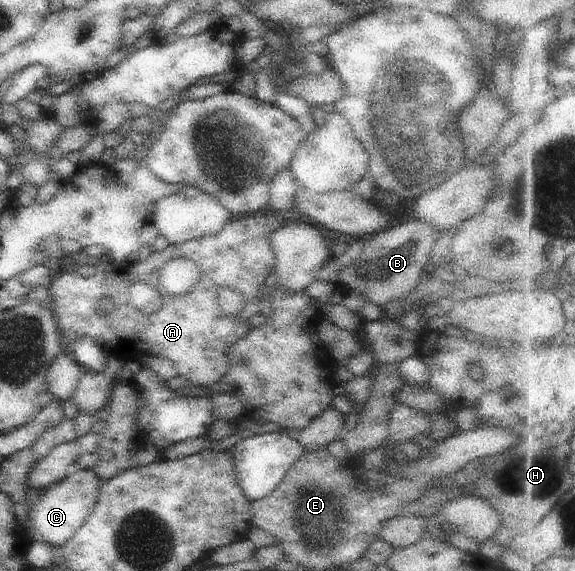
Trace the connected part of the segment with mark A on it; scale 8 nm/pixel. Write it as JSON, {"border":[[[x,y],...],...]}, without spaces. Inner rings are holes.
{"border":[[[269,206],[256,214],[238,216],[231,218],[229,222],[215,235],[204,236],[200,239],[191,239],[179,244],[169,243],[163,250],[151,250],[147,258],[139,262],[137,260],[130,262],[115,262],[110,256],[101,257],[94,264],[95,272],[92,276],[81,277],[76,273],[73,267],[62,268],[61,274],[53,276],[47,286],[52,296],[52,314],[57,324],[57,330],[61,334],[61,344],[63,349],[71,354],[72,344],[77,339],[83,339],[88,336],[97,341],[102,348],[105,356],[113,355],[118,359],[137,360],[139,356],[156,355],[171,360],[175,366],[176,374],[186,378],[193,385],[209,386],[220,381],[228,369],[227,351],[228,348],[240,338],[243,338],[250,329],[247,319],[260,310],[257,290],[265,282],[269,282],[273,277],[275,264],[275,255],[270,247],[269,237],[271,232],[275,231],[284,223],[287,215],[278,211],[273,211]],[[177,257],[191,259],[200,270],[199,278],[185,294],[177,296],[167,296],[163,294],[163,303],[161,310],[154,313],[144,313],[137,310],[131,302],[128,288],[131,283],[138,280],[147,281],[151,286],[161,290],[161,284],[158,276],[160,270],[166,262]],[[222,286],[229,286],[233,290],[239,290],[243,294],[245,304],[239,314],[225,316],[219,306],[217,306],[217,290]],[[101,297],[111,297],[116,304],[116,309],[111,314],[104,315],[96,309],[96,302]]]}

